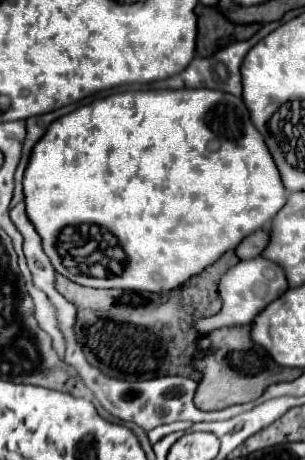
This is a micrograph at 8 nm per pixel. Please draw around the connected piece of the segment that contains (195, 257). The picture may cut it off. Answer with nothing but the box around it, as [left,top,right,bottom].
[23,88,287,292]

